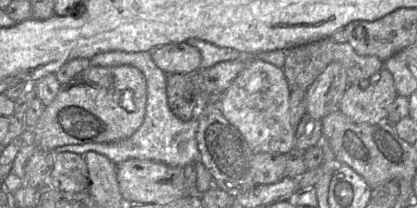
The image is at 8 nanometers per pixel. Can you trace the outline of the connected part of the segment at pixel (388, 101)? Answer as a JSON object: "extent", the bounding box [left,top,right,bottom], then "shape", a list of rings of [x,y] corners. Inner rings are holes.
{"extent":[338,67,397,123],"shape":[[[385,67],[366,88],[352,84],[345,90],[338,110],[355,123],[387,120],[389,108],[397,97],[392,73]]]}

